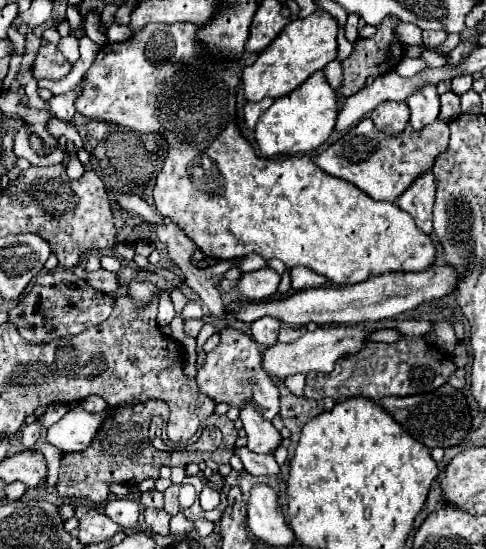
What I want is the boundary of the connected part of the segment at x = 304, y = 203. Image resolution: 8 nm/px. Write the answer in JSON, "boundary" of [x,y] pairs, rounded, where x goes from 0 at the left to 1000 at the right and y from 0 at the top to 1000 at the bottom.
{"boundary":[[[305,44],[259,77],[210,84],[173,138],[173,164],[156,182],[169,211],[337,248],[346,281],[317,335],[325,386],[370,412],[428,470],[486,474],[523,459],[543,474],[572,470],[588,488],[630,485],[708,521],[794,495],[864,495],[889,485],[897,452],[885,430],[868,426],[848,393],[815,372],[765,364],[720,332],[663,313],[634,284],[601,284],[588,295],[527,284],[490,233],[486,168],[498,124],[514,120],[531,106],[531,95],[519,95],[510,113],[436,109],[432,95],[407,77],[412,51],[407,44]]]}

